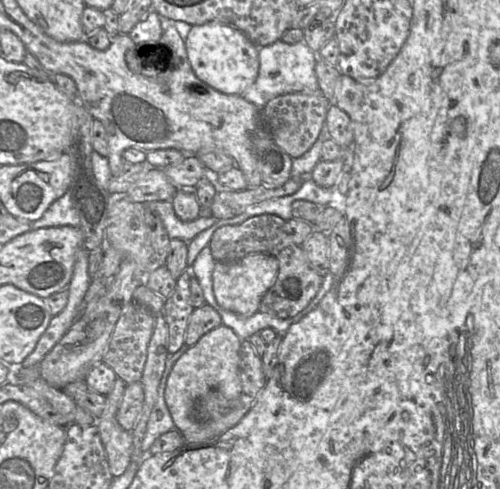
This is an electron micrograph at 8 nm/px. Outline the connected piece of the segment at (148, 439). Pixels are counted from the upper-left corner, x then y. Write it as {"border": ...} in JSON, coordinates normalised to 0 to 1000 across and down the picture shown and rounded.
{"border":[[[368,703],[354,720],[340,724],[332,736],[330,757],[316,791],[316,812],[302,840],[292,883],[284,902],[284,924],[288,926],[288,935],[292,928],[298,928],[302,910],[320,890],[346,879],[350,873],[342,845],[330,820],[330,793],[336,769],[340,767],[348,744],[378,710],[382,708]]]}

